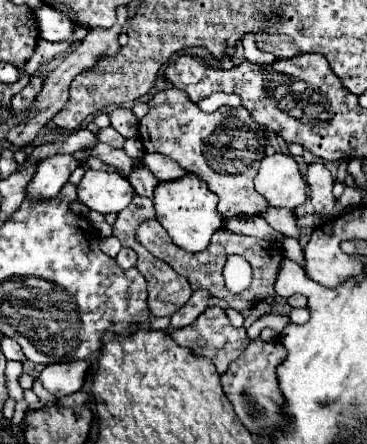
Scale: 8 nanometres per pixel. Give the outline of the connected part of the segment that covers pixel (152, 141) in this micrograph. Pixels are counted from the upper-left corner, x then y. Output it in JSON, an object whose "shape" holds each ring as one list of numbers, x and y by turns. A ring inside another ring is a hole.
{"shape":[[179,88,157,92,147,104,149,112,139,120,137,130,145,152,165,154,177,160,187,172,207,182,209,190,219,196,217,212,223,218,259,216,267,210,265,198,253,188,253,178,261,164,259,160,265,156,265,134,243,106,223,106,207,114]]}

